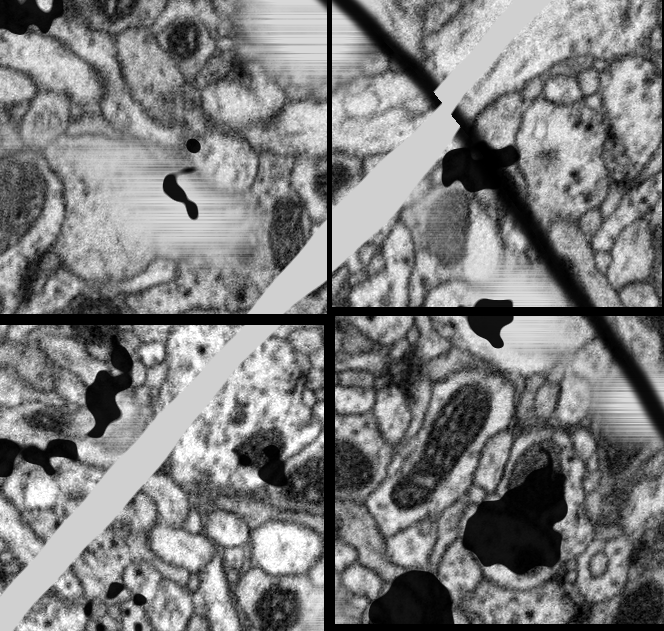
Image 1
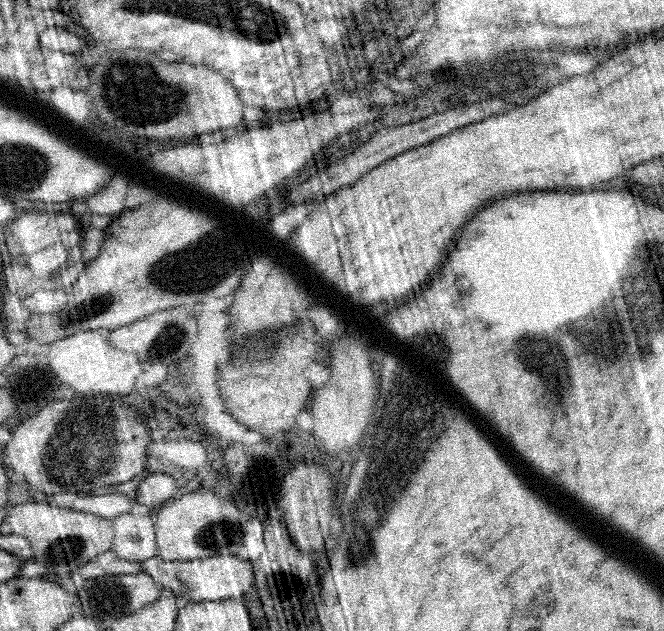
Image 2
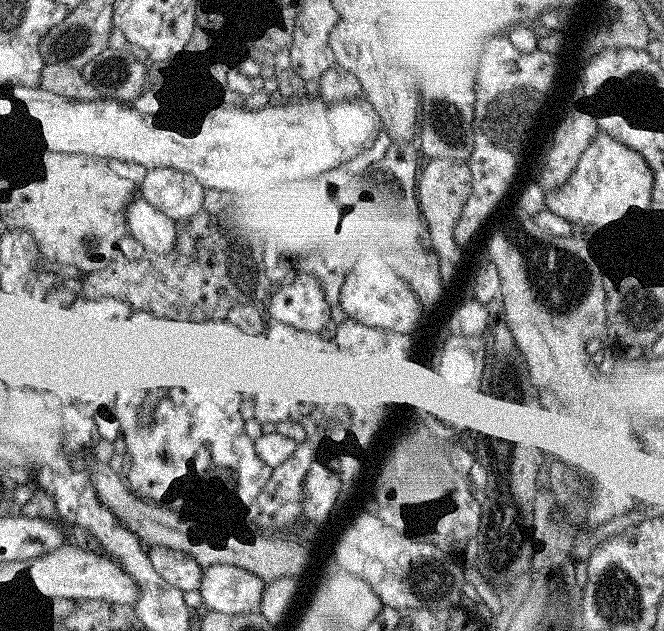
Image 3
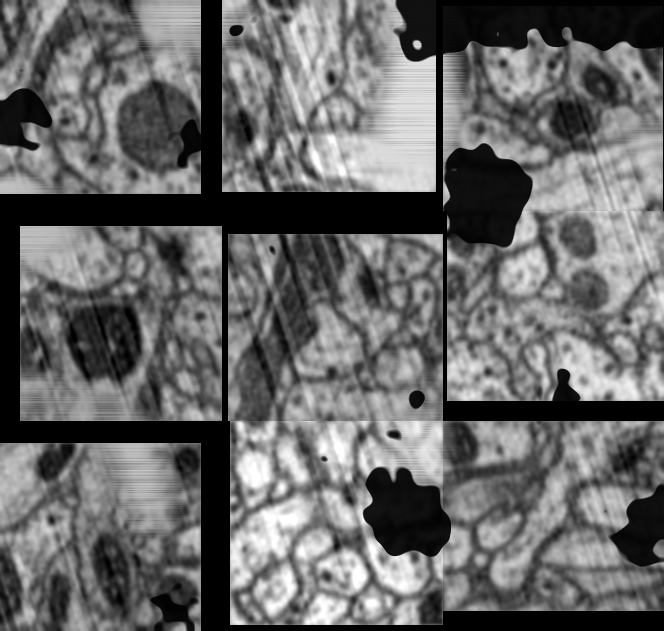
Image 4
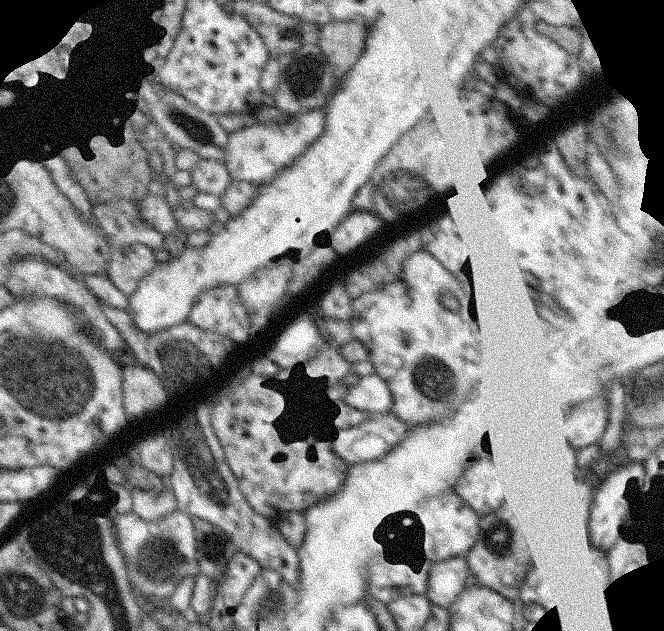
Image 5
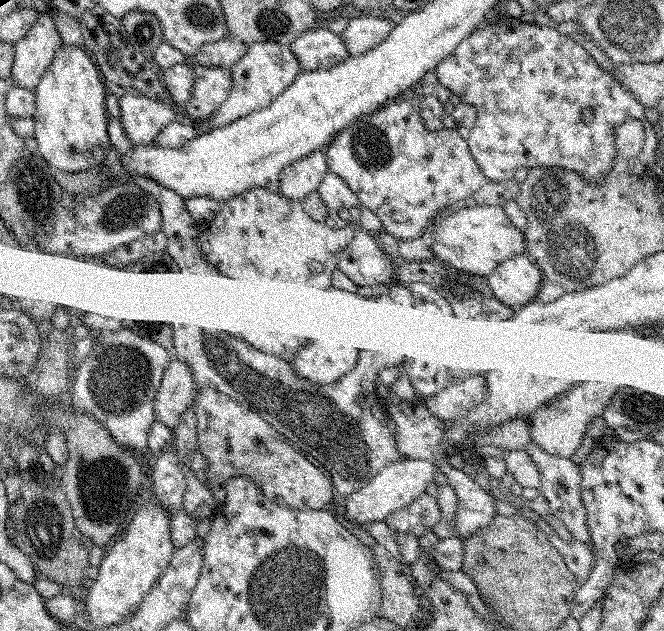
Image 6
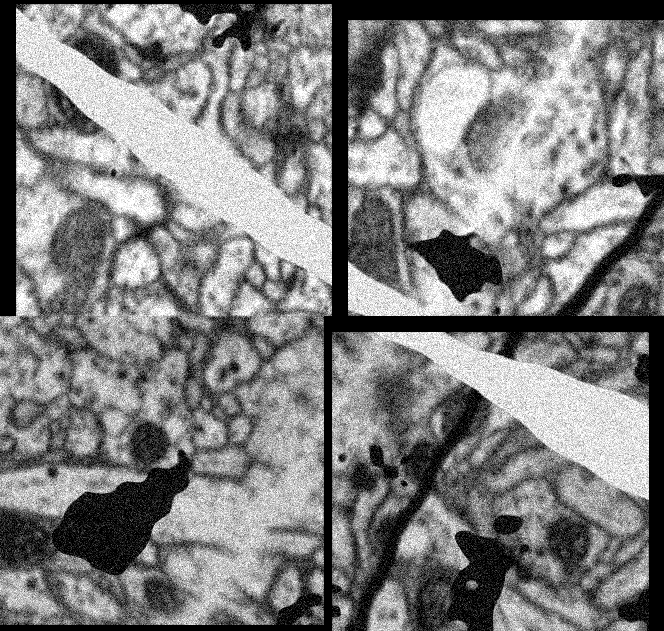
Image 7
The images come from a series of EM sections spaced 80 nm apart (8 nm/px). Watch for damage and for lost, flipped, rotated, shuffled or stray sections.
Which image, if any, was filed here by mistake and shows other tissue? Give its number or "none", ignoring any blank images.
2

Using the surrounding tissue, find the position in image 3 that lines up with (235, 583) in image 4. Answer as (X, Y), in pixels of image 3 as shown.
(393, 597)

